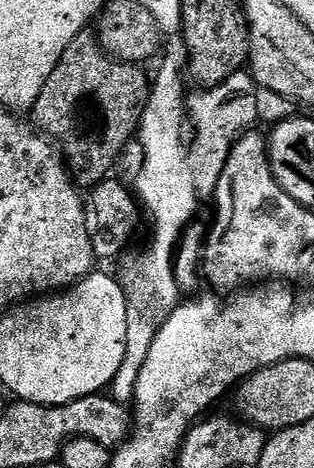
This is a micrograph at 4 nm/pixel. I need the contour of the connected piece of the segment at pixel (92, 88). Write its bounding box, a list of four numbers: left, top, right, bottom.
[30,29,150,189]

